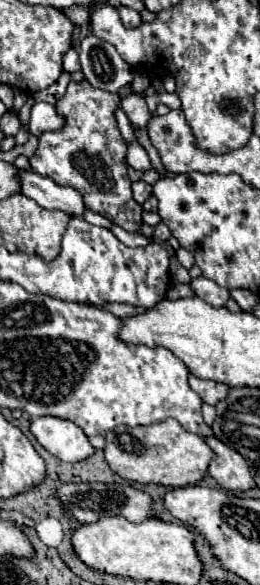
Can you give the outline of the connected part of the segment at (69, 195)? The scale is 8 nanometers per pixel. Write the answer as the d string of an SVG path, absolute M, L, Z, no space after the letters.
M22 171L22 193L44 209L58 209L68 215L84 215L86 211L82 195L74 187L58 185L54 179L34 171Z

